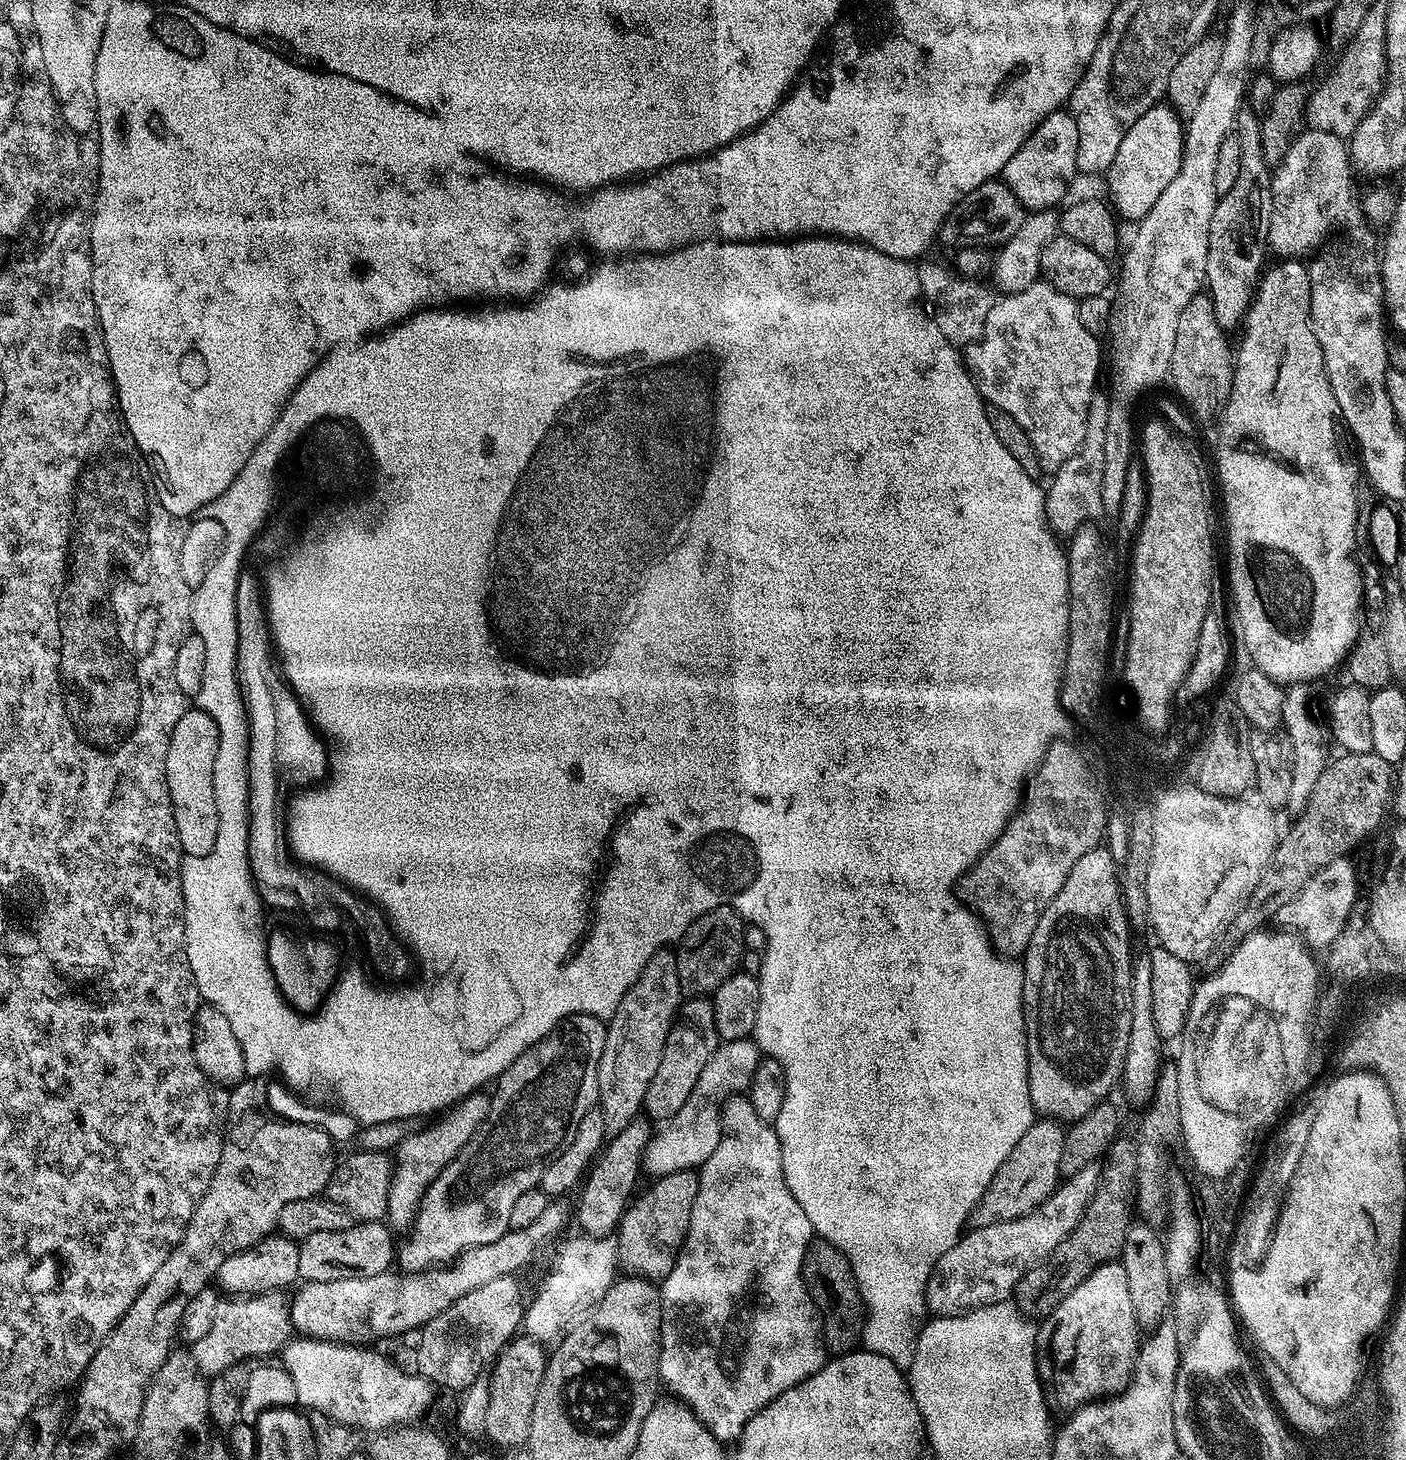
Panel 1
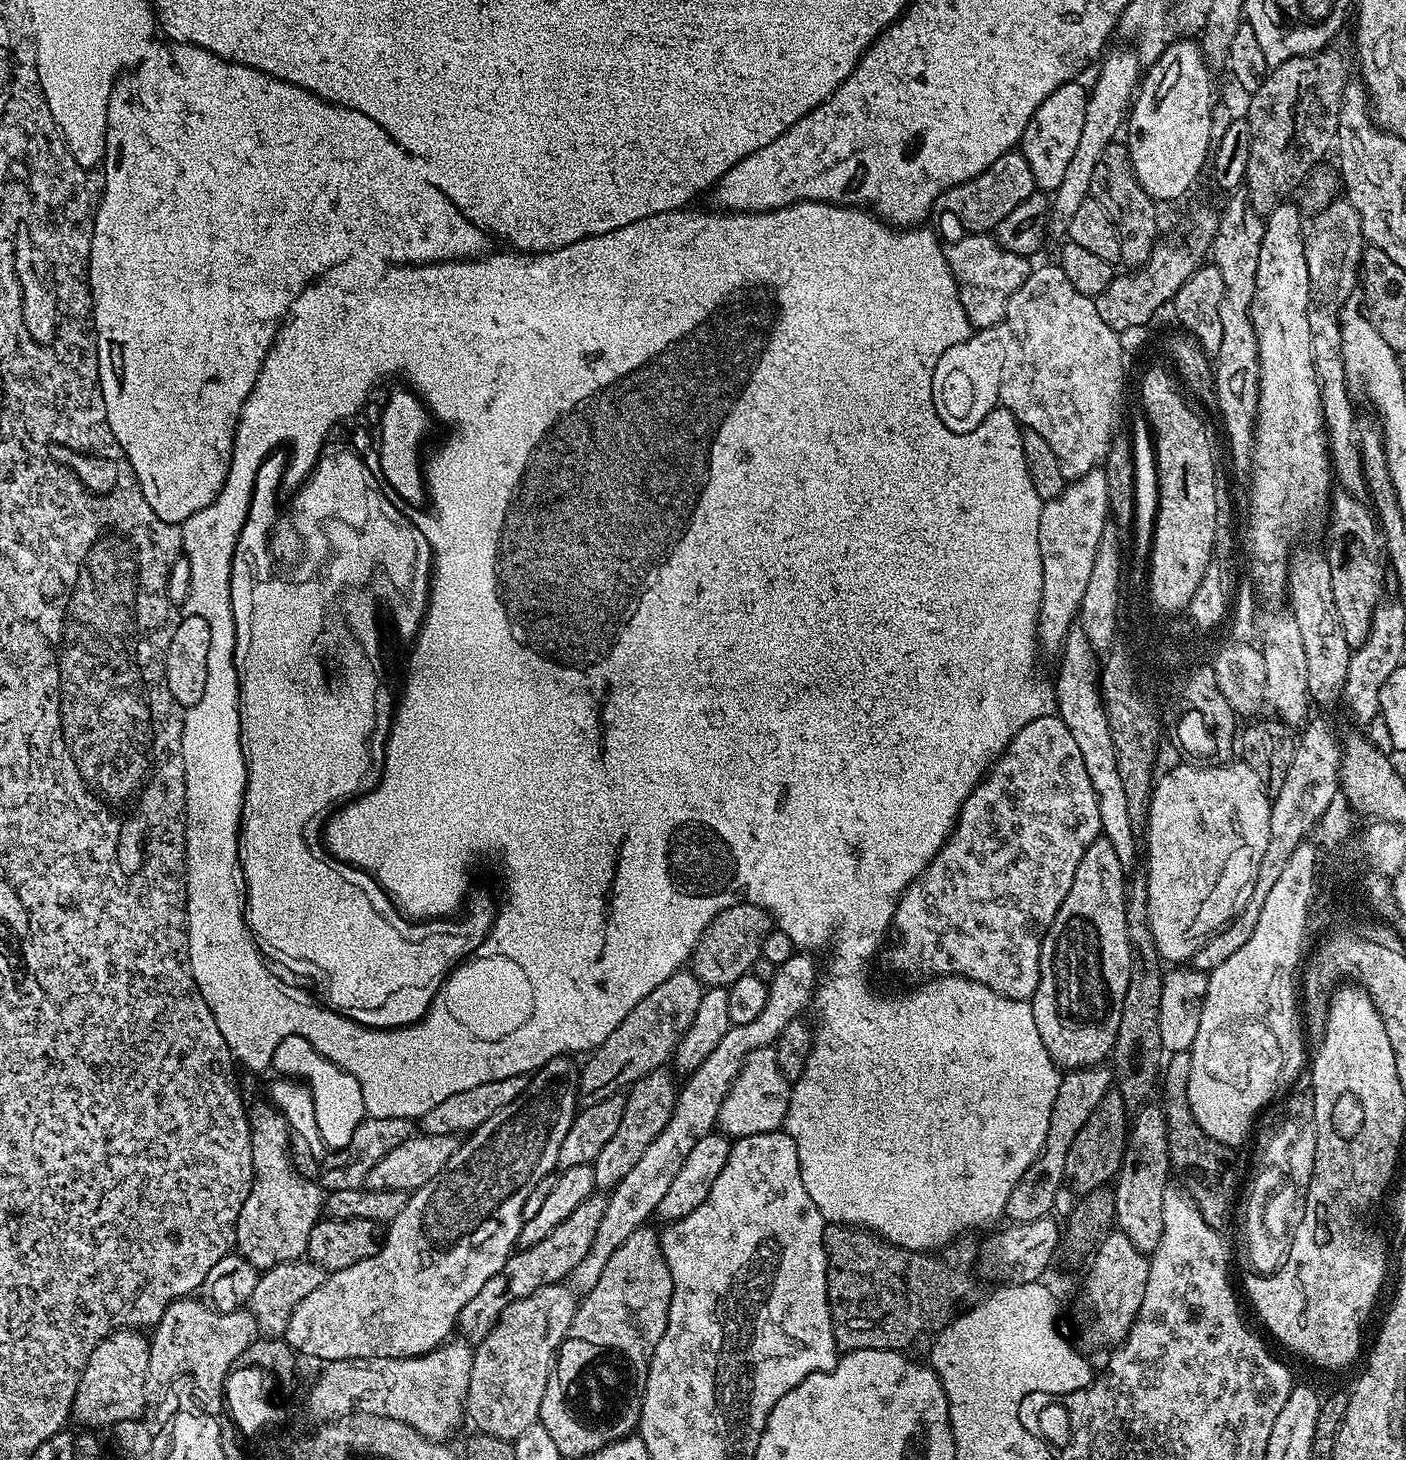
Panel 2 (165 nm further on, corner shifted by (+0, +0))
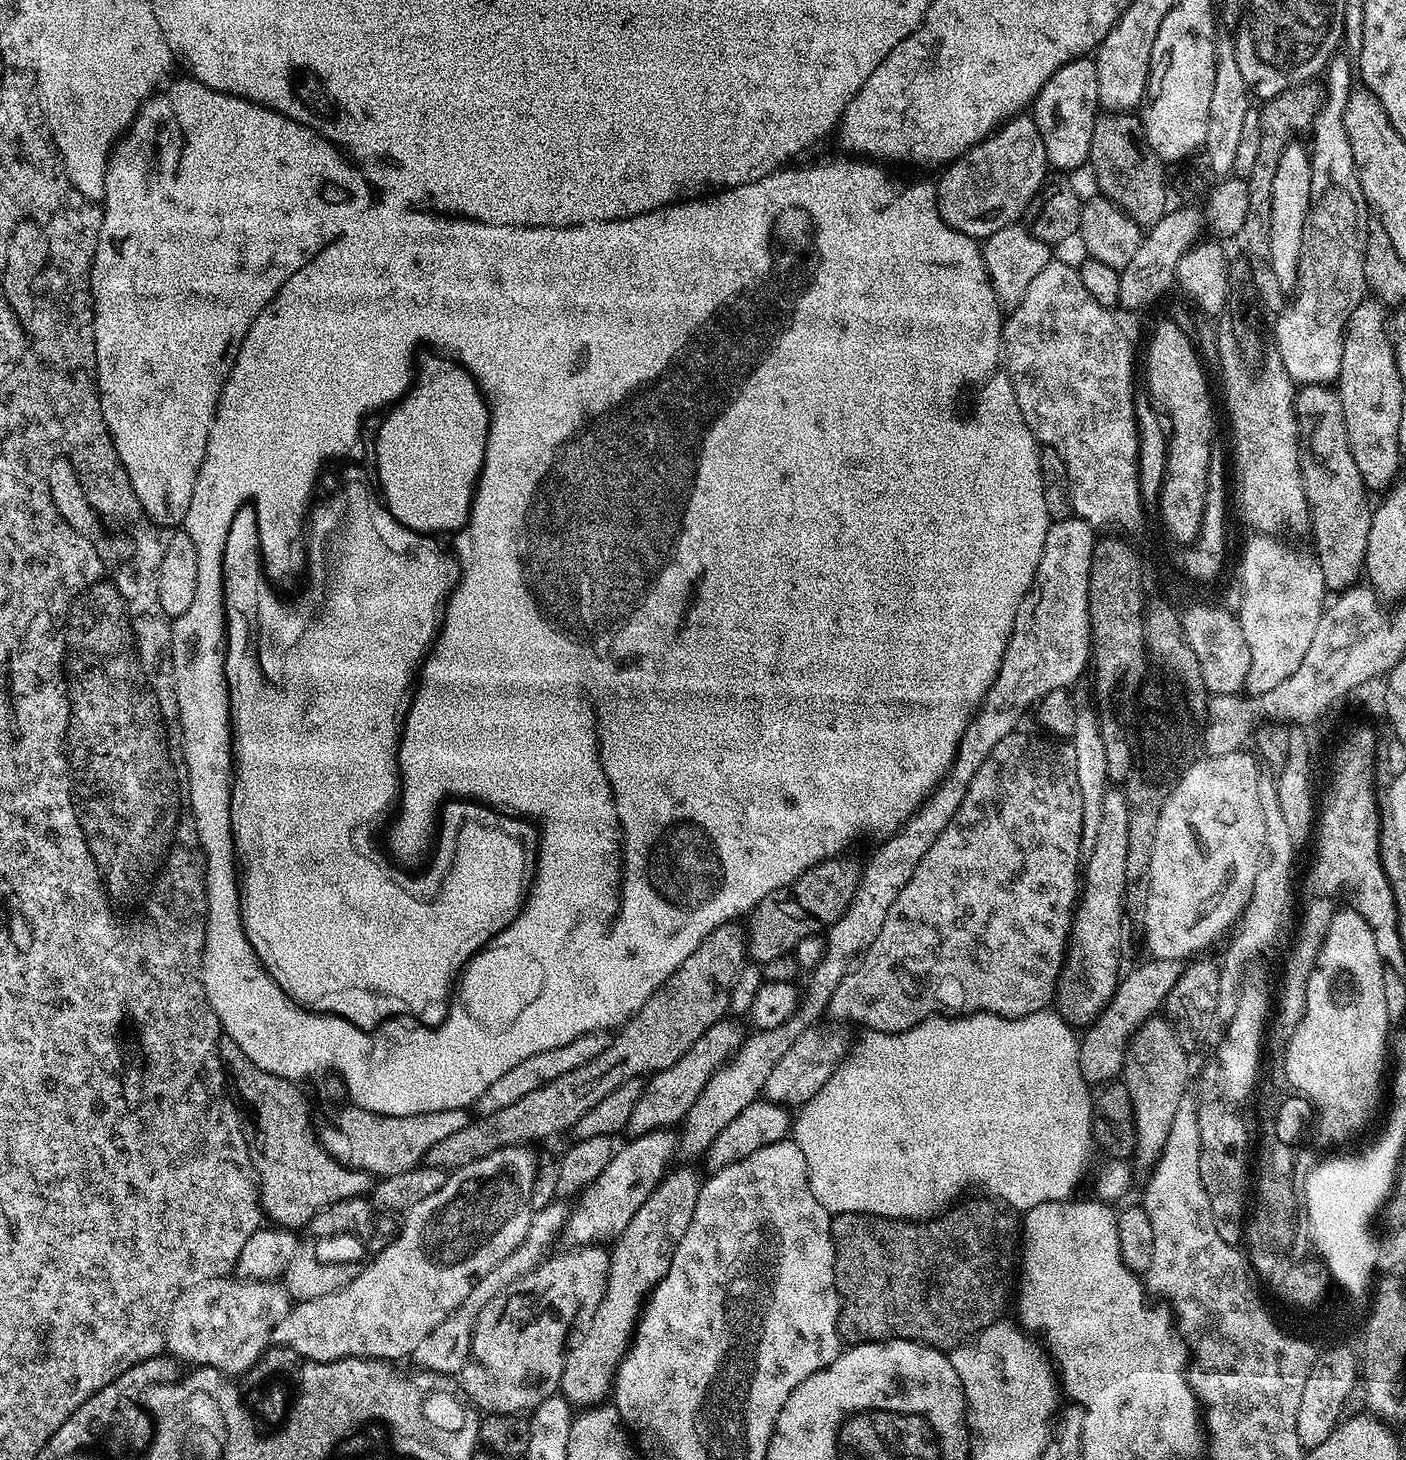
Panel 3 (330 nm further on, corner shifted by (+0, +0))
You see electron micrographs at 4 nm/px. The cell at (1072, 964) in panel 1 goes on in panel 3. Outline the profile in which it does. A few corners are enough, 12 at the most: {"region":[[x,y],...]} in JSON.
{"region":[[1102,798],[1055,1007],[1091,1025],[1120,983],[1130,806]]}

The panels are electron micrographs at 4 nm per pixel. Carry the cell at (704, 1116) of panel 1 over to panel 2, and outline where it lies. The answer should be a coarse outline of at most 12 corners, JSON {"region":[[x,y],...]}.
{"region":[[775,1047],[744,1061],[718,1110],[729,1138],[779,1132],[792,1084]]}

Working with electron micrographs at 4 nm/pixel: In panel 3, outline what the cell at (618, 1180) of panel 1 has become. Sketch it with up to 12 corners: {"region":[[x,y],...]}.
{"region":[[731,1018],[647,1077],[627,1131],[679,1125],[745,1039]]}

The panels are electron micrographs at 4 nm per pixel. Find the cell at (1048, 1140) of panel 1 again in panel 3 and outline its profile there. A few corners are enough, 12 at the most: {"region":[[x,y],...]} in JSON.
{"region":[[1185,965],[1123,973],[1080,1040],[1089,1085],[1123,1073],[1132,1035],[1165,1007]]}

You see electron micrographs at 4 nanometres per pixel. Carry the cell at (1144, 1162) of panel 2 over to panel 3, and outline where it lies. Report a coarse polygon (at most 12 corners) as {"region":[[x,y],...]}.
{"region":[[1147,1020],[1128,1042],[1130,1164],[1151,1172],[1186,1098],[1189,1053]]}

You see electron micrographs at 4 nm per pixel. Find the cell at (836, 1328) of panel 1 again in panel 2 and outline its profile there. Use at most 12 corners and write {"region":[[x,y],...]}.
{"region":[[824,1225],[841,1353],[907,1349],[977,1303],[978,1244]]}

